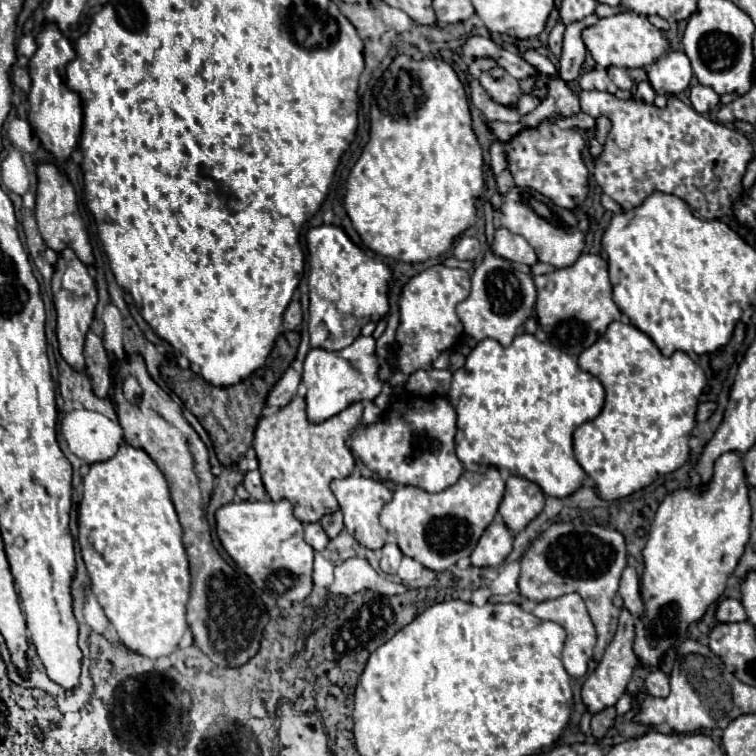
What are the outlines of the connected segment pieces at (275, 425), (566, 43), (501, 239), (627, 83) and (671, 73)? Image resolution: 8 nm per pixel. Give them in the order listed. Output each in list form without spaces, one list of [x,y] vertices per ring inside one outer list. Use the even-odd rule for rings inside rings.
[[[299,395],[275,415],[261,417],[255,429],[253,449],[259,459],[259,471],[267,495],[273,501],[287,499],[295,507],[295,517],[301,523],[315,523],[323,515],[339,511],[339,503],[329,483],[335,477],[347,477],[355,467],[355,459],[345,445],[345,439],[361,423],[361,417],[363,405],[353,403],[323,423],[309,423],[305,399]]]
[[[589,15],[577,23],[567,25],[565,37],[563,37],[563,53],[561,53],[561,67],[559,67],[559,77],[563,81],[573,81],[581,73],[581,65],[587,55],[587,47],[581,39],[581,33],[585,27],[593,27],[599,21],[597,15]]]
[[[505,227],[495,229],[489,249],[495,255],[499,255],[499,257],[503,257],[507,261],[513,261],[513,263],[521,263],[521,265],[531,267],[537,261],[537,255],[531,249],[531,245],[521,235],[515,235]]]
[[[609,67],[607,69],[611,81],[619,87],[619,89],[631,89],[633,87],[633,81],[631,77],[627,75],[627,69],[619,69],[619,67]]]
[[[665,53],[647,69],[647,77],[657,95],[679,95],[691,83],[691,63],[685,53]]]

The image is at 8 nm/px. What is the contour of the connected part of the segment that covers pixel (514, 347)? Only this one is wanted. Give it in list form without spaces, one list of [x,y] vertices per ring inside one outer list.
[[[521,333],[513,339],[513,343],[509,347],[501,347],[495,339],[483,339],[477,343],[477,347],[467,355],[467,361],[465,365],[453,373],[453,383],[451,383],[451,389],[449,389],[449,399],[457,411],[457,435],[455,435],[455,445],[457,445],[457,457],[461,459],[461,463],[465,465],[467,471],[477,471],[477,473],[485,473],[489,467],[497,467],[497,469],[507,469],[511,475],[519,475],[519,477],[527,477],[529,481],[535,481],[545,495],[551,495],[551,497],[567,497],[571,495],[573,491],[577,491],[583,483],[583,479],[587,477],[583,467],[577,463],[575,455],[573,455],[573,431],[583,425],[585,421],[591,421],[595,419],[601,409],[603,409],[603,403],[605,403],[605,389],[603,385],[599,383],[597,377],[589,375],[589,373],[583,373],[579,369],[577,360],[567,353],[563,353],[561,349],[553,347],[551,343],[543,343],[539,341],[535,335],[529,335],[529,333]]]

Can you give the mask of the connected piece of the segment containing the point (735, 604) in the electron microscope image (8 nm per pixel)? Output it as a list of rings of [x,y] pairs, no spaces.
[[[725,599],[717,605],[717,613],[715,617],[721,623],[737,623],[737,621],[745,621],[745,607],[741,607],[739,599]]]

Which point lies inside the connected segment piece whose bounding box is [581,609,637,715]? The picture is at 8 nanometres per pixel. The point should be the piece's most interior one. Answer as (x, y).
(607, 683)

